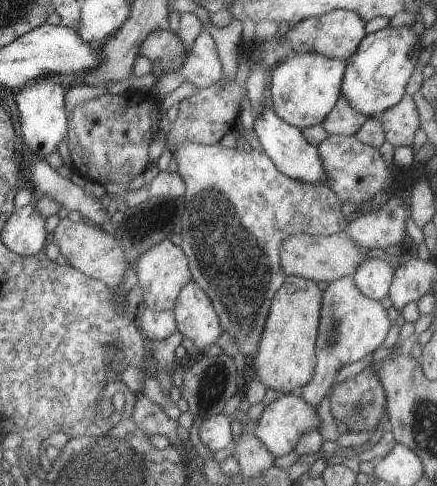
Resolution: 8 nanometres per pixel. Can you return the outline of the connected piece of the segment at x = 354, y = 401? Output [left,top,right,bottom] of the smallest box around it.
[330,366,386,433]

